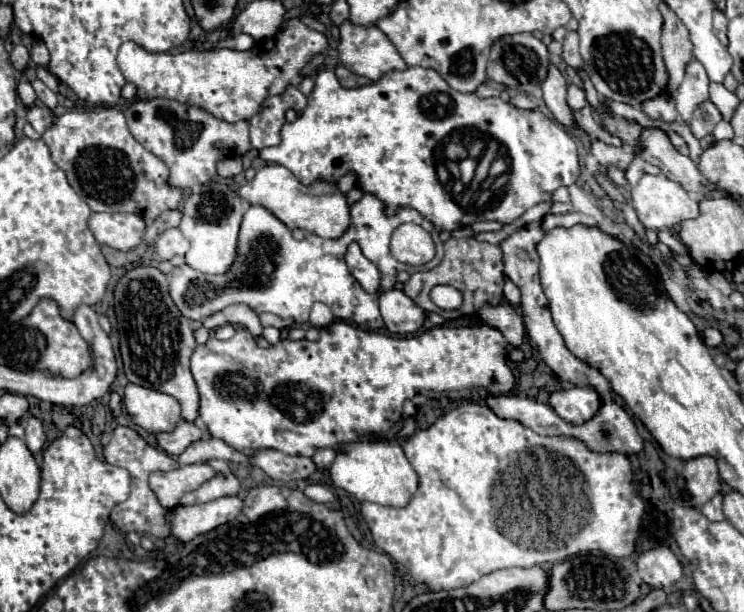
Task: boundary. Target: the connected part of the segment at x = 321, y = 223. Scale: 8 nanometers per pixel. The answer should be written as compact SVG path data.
M268 164L260 168L254 180L238 188L238 194L248 204L258 204L268 208L290 230L302 228L320 238L340 238L340 234L344 234L344 230L348 230L350 226L350 206L346 202L346 196L338 190L336 184L316 180L312 182L312 186L304 186L296 180L296 176L288 168L278 164Z

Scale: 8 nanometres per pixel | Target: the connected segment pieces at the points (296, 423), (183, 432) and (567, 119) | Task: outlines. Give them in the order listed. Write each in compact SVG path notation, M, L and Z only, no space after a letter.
M336 320L330 326L320 330L320 340L318 342L282 340L282 342L270 346L270 348L260 348L256 344L254 336L248 330L238 328L236 334L230 340L208 338L206 344L196 346L196 350L190 358L190 370L192 370L192 376L196 380L198 392L200 392L200 420L206 424L208 432L214 438L224 440L234 450L240 450L248 456L254 454L260 448L274 448L274 450L280 450L284 454L294 454L294 456L312 456L312 452L318 450L318 448L338 448L338 444L356 442L364 434L384 434L384 432L388 432L400 420L404 400L413 398L416 394L423 394L428 399L439 398L444 395L450 400L459 401L467 398L470 395L470 390L478 388L478 386L486 388L492 394L508 394L514 388L516 378L514 378L514 374L512 374L512 370L506 362L506 344L508 344L506 338L490 326L460 326L460 328L436 326L436 328L424 330L420 336L402 338L402 336L388 336L388 334L382 334L382 332L368 332L368 330L362 330L362 328L352 326L348 322Z
M180 420L174 432L156 434L156 440L158 440L158 446L164 448L168 454L178 456L178 454L182 454L192 442L202 440L204 436L206 436L206 434L204 434L204 430L198 428L198 424L194 424L194 422L186 422L186 420Z
M554 64L548 66L548 78L544 78L540 88L542 88L542 98L548 110L554 114L554 118L564 126L574 126L572 110L566 104L566 80Z

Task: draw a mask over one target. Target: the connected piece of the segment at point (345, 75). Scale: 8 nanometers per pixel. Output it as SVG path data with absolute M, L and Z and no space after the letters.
M338 66L334 72L336 72L336 76L338 76L338 80L340 80L340 84L342 84L344 88L358 88L358 86L364 86L364 84L370 82L368 78L362 78L362 76L352 74L352 72L350 72L348 68L344 68L344 66Z

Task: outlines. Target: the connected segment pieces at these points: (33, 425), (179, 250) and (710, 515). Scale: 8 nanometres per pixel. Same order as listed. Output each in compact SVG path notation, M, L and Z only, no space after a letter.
M28 416L24 420L24 430L26 430L26 446L28 446L28 450L32 454L38 454L46 444L46 434L42 430L40 420L36 420L34 416Z
M170 228L170 230L164 230L158 236L158 240L154 244L154 250L156 250L160 260L170 260L176 254L186 254L188 252L188 240L180 234L178 228Z
M716 494L710 502L706 502L706 504L702 506L702 514L704 514L708 520L712 520L712 522L724 520L724 514L722 514L722 494Z

